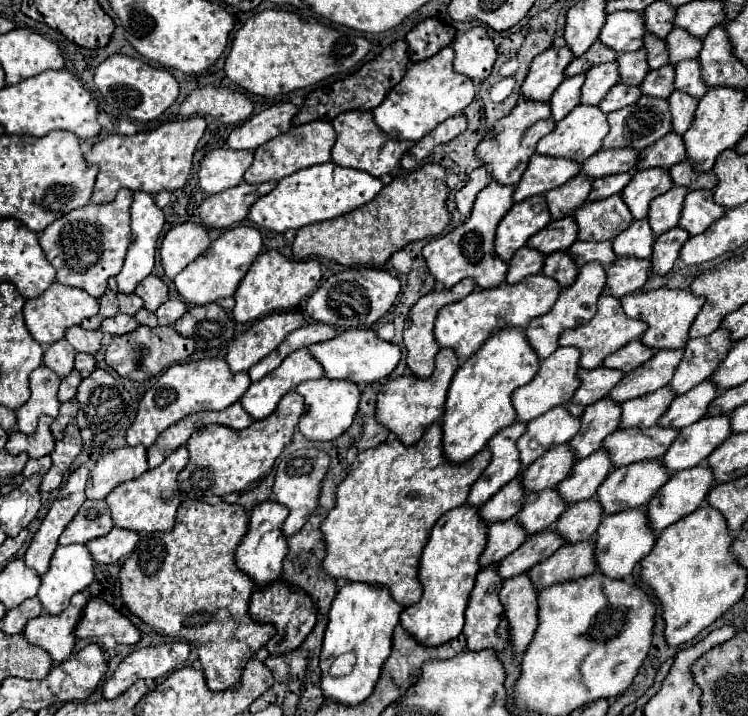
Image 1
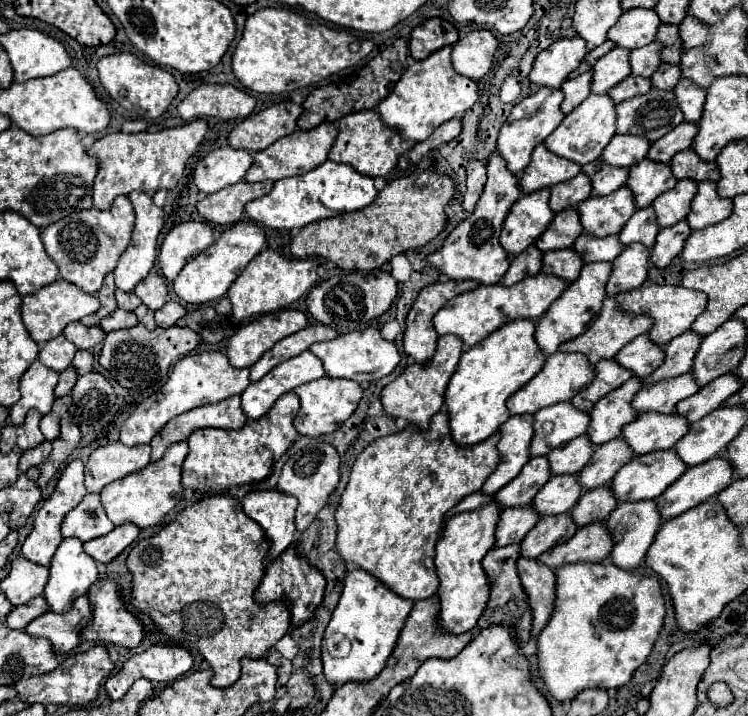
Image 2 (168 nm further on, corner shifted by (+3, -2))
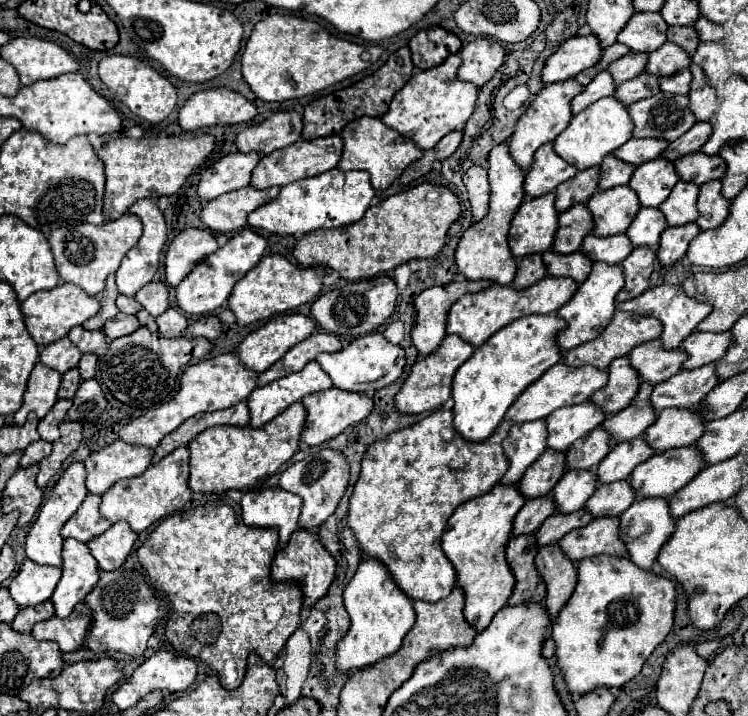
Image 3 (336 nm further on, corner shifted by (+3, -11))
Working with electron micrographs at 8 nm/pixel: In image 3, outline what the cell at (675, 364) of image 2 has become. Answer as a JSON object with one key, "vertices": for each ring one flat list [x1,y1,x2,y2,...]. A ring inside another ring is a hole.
{"vertices":[[693,332,681,348,687,352,689,360,683,364,683,368,699,368,705,364,711,364,715,360,721,360,731,346,731,332]]}

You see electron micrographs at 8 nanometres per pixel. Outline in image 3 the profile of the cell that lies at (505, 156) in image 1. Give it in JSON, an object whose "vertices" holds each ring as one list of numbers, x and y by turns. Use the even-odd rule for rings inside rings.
{"vertices":[[565,80,565,82,555,82,555,84,547,84,543,88,543,92,537,94,537,98,533,100,533,104,527,108,527,112,519,118,517,126,515,126,515,132,511,136,511,142,509,142,509,150,511,150,511,156,515,158,515,162,527,170,533,162,533,156,537,152,539,146,555,140,569,124,569,120,573,118,573,112,571,112,571,100,583,90,583,86,577,82,577,80]]}

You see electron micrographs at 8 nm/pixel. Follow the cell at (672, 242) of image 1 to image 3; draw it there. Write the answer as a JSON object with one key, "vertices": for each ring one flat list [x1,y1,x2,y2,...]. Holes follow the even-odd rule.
{"vertices":[[695,222,691,224,683,224,683,226,669,226,665,228,665,232,661,234,661,242,659,242,659,250,657,250,657,258,661,260,661,264,673,264,677,262,685,252,689,242,699,234,699,226]]}

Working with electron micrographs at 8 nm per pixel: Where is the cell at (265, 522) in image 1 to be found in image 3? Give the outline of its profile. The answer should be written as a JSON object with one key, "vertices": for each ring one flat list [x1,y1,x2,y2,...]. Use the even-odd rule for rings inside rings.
{"vertices":[[269,488,261,494,245,492,241,498,243,522,247,526,277,528,279,548,285,548,301,514,301,500,283,488]]}

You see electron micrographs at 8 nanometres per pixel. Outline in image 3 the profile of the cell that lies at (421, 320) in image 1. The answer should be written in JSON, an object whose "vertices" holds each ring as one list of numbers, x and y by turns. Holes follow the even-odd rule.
{"vertices":[[455,280,445,286,433,286,423,290,415,298,415,326,411,332,413,344,419,354,427,356,445,338,449,308,463,294,479,292,491,286,491,280]]}

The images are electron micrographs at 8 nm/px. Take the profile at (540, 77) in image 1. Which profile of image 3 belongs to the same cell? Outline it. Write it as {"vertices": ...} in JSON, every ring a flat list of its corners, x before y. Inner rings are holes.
{"vertices":[[595,34,575,36,563,42,543,68,543,82,563,82,575,78,579,72,595,66,601,60,603,48]]}

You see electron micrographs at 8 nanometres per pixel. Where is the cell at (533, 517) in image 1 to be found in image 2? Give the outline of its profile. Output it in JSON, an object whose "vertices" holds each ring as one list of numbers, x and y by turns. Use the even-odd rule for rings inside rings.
{"vertices":[[555,475,535,495,533,509,539,517,567,513,577,503,579,495,581,487,575,475]]}

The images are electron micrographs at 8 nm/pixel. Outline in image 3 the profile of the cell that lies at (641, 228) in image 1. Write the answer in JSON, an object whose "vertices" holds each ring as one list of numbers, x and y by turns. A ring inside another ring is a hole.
{"vertices":[[641,208,631,226,627,228,627,236,635,246,657,248,661,232,667,228,667,220,659,208]]}

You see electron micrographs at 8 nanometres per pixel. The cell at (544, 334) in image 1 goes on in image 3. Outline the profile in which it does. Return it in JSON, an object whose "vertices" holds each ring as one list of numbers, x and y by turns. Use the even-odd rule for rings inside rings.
{"vertices":[[603,262,593,264,593,270,587,276,587,280,579,284,575,296,557,312,563,320,567,320,567,328,561,330,557,336,557,344,561,346,561,350,571,350,589,340,595,340,599,332,607,328,607,324,615,314,615,296,623,286,625,286,625,278,623,278,621,264,603,264]]}

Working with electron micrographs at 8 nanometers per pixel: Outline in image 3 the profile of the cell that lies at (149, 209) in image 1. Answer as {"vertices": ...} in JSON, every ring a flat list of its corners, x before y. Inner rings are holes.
{"vertices":[[149,198,137,200,137,202,129,208,129,212,141,218,141,222,143,222,143,236,141,236,141,240,137,242,137,246,133,246,133,248,125,254,125,258,123,258,123,262,121,262,119,270,117,270,117,288,119,288,119,292,125,294,125,296,133,296,141,286,145,286,147,282,153,280,153,276,155,276,155,272,157,272,157,268,159,268,161,250,163,250,163,246,165,246,165,242,167,242,165,218,163,218,163,212,157,208,157,204,155,204,153,200,149,200]]}

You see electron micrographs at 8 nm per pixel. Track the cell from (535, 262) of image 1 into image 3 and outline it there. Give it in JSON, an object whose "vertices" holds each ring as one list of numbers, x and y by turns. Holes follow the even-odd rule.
{"vertices":[[531,254,531,256,525,256,519,260,519,268,517,268,517,274,511,284,515,288,527,288,529,284,535,284,541,278,545,278,545,274,547,274,547,270,541,260,541,254]]}

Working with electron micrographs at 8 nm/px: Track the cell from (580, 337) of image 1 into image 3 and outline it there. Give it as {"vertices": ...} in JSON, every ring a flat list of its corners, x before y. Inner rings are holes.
{"vertices":[[615,312,611,324,601,332,601,336,597,340,591,340,589,344,581,344,573,350,567,350,565,356,563,356,563,362,567,366,595,366,595,368,601,368,601,370,607,370,609,364,619,358,619,356,627,356,635,346,639,344,645,344,649,340,655,340,659,338,663,332,663,324,653,318,653,316,641,316,641,314,629,314,629,312]]}

